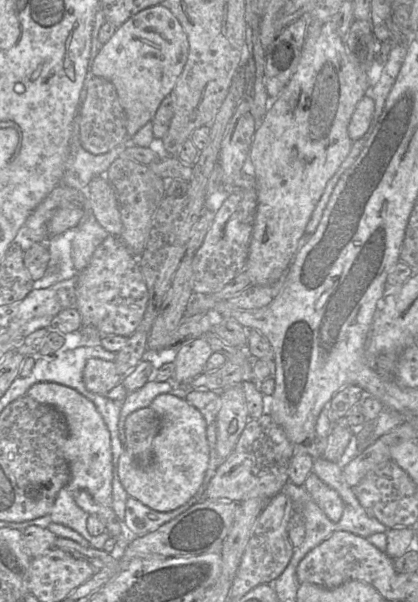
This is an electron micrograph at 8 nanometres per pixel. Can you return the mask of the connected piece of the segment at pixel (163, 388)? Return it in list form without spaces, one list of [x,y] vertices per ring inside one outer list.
[[[149,381],[142,388],[135,392],[129,393],[125,400],[122,401],[122,407],[118,422],[119,439],[125,449],[125,422],[127,417],[133,412],[149,407],[154,398],[160,394],[171,394],[181,399],[185,399],[186,394],[193,390],[187,385],[179,385],[174,381]]]

